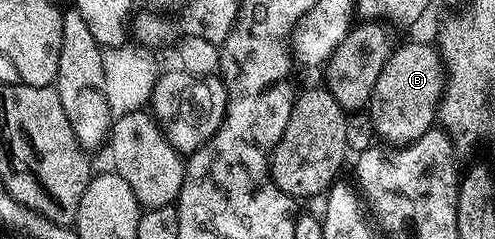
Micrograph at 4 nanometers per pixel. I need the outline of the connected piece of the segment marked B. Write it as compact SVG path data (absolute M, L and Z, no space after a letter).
M411 41L408 45L396 44L385 67L381 67L377 87L373 87L369 118L374 136L391 147L411 145L421 139L421 135L436 124L444 84L445 66L434 44L422 45L419 41Z

